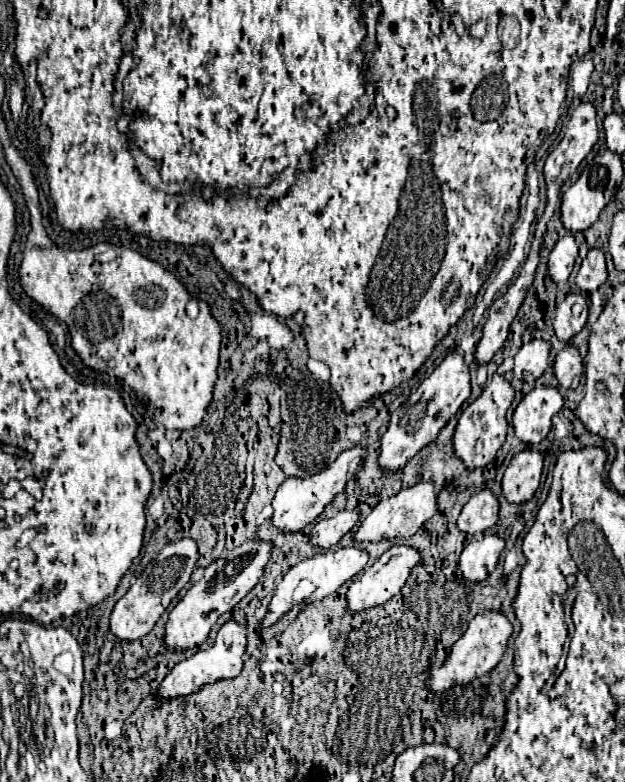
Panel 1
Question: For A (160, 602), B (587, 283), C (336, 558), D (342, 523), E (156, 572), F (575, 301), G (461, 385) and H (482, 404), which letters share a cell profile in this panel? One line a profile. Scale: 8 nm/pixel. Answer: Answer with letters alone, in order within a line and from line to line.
A E
B
C
D
F
G
H

